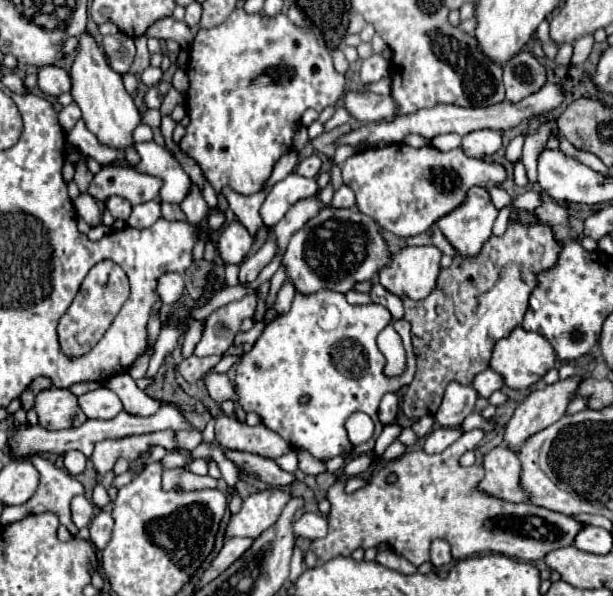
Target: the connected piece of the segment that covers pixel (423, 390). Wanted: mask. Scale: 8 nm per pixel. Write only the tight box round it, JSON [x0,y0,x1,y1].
[402,219,562,421]

